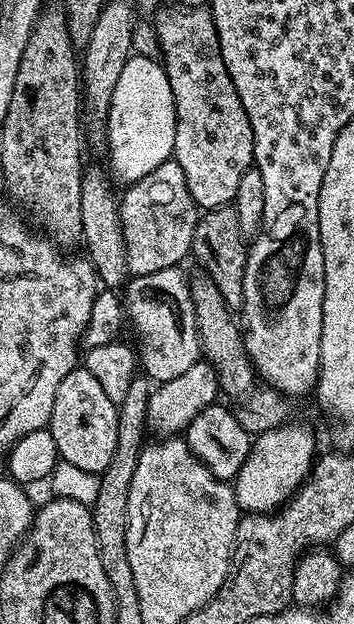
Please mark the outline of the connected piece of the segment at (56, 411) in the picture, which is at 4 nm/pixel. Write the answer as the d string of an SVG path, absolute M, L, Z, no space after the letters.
M83 366L75 367L55 390L55 406L51 406L51 418L47 429L55 440L60 459L79 466L82 470L100 474L107 470L115 454L118 405L107 398L99 378Z

